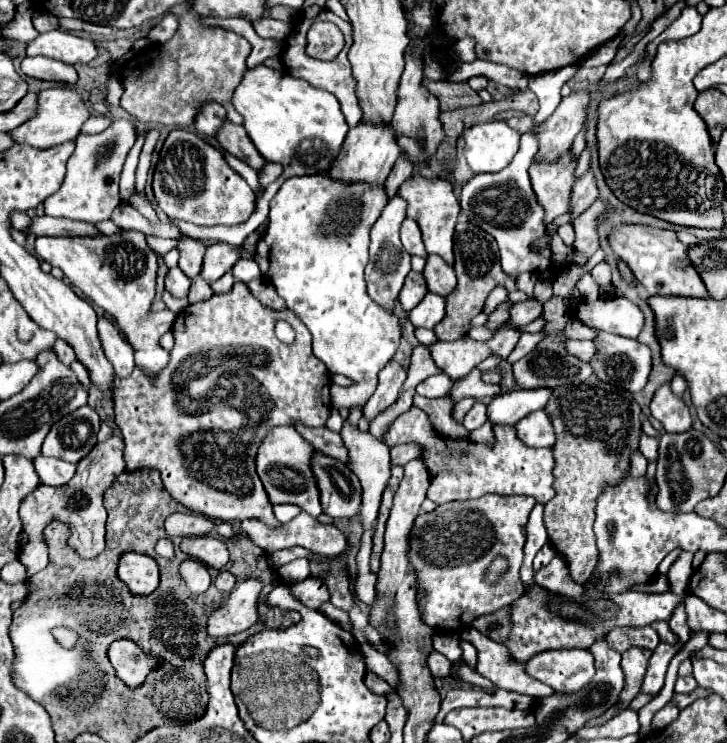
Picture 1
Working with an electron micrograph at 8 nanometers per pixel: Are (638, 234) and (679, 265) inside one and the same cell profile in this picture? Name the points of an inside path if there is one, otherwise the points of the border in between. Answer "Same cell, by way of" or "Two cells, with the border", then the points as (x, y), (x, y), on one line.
Same cell, by way of (658, 246)

